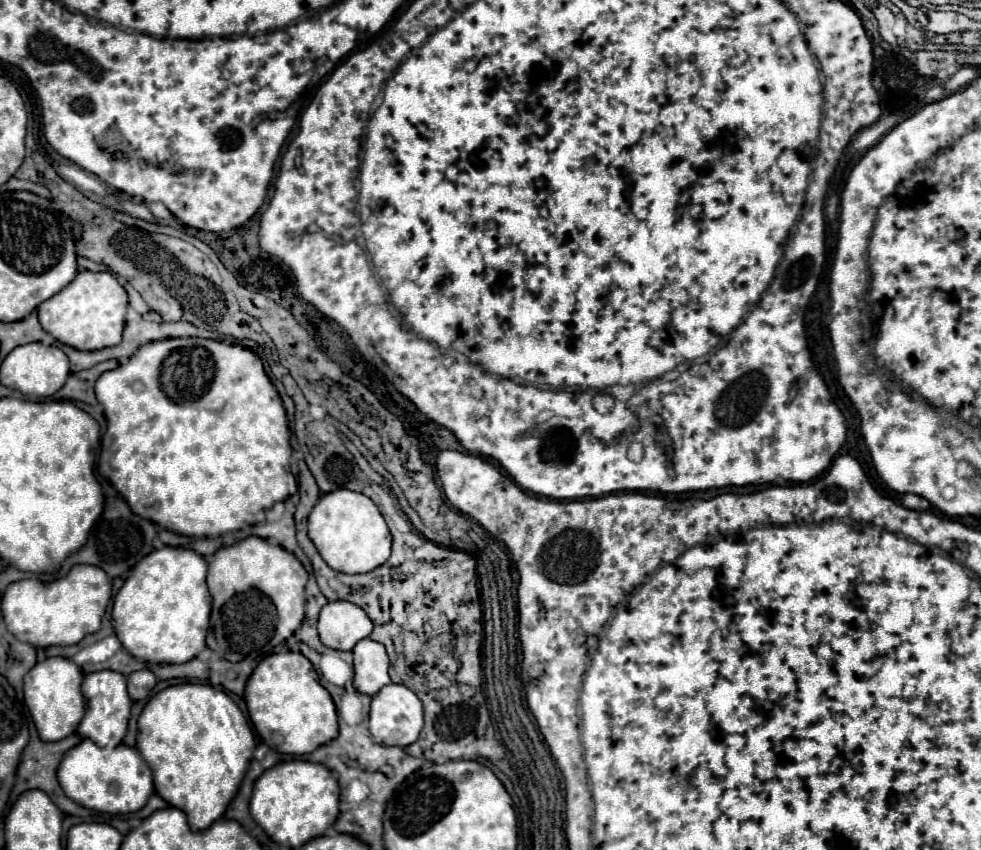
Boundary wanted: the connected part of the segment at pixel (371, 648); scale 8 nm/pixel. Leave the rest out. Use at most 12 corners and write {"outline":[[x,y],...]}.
{"outline":[[370,638],[354,650],[354,686],[374,696],[390,684],[386,648]]}

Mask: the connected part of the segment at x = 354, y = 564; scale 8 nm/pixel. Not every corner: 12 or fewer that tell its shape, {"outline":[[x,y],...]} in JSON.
{"outline":[[322,494],[308,536],[326,564],[370,572],[392,536],[368,496]]}

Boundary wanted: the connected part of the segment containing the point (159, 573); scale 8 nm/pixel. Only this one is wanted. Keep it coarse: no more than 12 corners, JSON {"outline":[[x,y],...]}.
{"outline":[[162,546],[130,570],[112,624],[132,656],[206,648],[206,560]]}

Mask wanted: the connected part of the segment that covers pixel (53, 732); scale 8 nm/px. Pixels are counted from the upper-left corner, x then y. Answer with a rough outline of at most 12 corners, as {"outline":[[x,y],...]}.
{"outline":[[52,656],[24,676],[24,700],[44,742],[78,728],[82,670]]}

